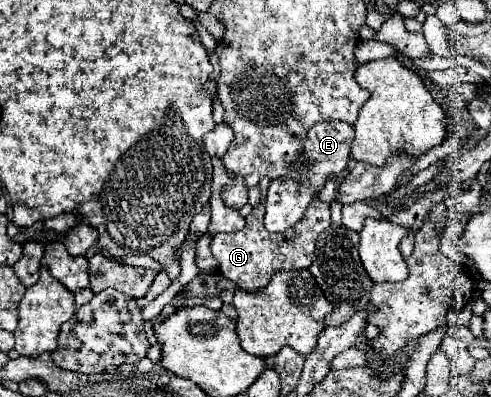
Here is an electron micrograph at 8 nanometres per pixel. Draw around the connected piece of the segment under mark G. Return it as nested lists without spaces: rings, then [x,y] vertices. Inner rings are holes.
[[[262,179],[258,183],[261,192],[261,203],[252,209],[252,213],[246,217],[246,225],[242,231],[236,233],[216,233],[212,237],[212,255],[218,261],[220,273],[236,283],[236,287],[244,291],[260,291],[268,285],[270,277],[278,269],[308,269],[314,259],[314,243],[322,231],[330,227],[330,205],[314,199],[310,207],[304,213],[304,219],[300,219],[294,227],[290,227],[284,233],[268,233],[264,227],[264,203],[268,190],[268,179]]]

